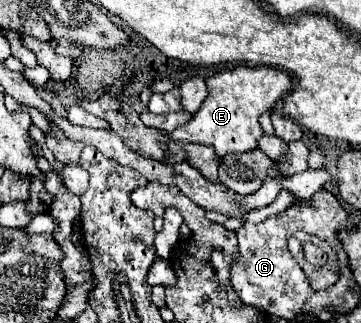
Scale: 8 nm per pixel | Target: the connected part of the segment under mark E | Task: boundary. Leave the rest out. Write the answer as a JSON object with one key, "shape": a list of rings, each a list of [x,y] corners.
{"shape":[[[238,66],[234,70],[220,70],[214,76],[206,78],[208,96],[202,102],[200,110],[186,122],[176,128],[170,138],[180,142],[198,142],[212,146],[216,156],[222,158],[226,154],[242,154],[256,148],[256,140],[264,134],[258,118],[272,110],[276,100],[290,92],[292,80],[286,72],[276,68],[246,68]]]}

